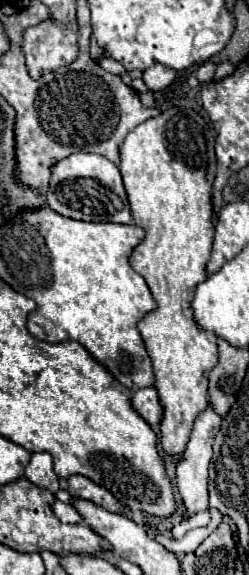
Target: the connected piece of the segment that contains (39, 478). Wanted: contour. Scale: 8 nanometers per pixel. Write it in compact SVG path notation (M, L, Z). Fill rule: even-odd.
M46 451L32 453L32 459L30 459L24 475L38 487L44 487L52 493L58 491L58 475L52 469L52 455Z

